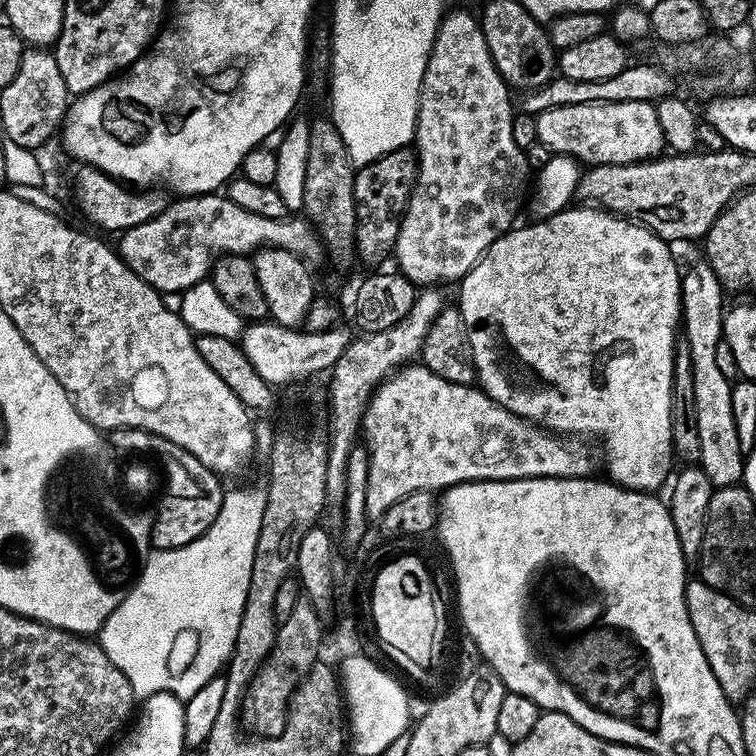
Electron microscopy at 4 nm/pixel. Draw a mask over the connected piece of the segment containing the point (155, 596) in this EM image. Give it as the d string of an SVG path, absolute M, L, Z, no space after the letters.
M232 488L228 493L223 493L220 509L211 526L194 542L190 542L186 546L181 548L161 547L156 550L156 553L145 562L144 569L142 569L143 564L139 569L141 572L140 577L136 580L136 585L125 596L119 597L116 609L108 615L106 622L100 627L98 643L101 650L110 658L110 662L114 662L114 666L130 682L133 697L147 698L156 692L169 692L171 696L176 696L180 701L186 702L194 694L198 694L198 690L202 690L202 686L206 686L206 682L210 682L210 678L221 675L222 669L232 656L234 642L238 638L238 626L242 622L242 610L246 606L246 590L250 590L250 566L254 566L254 546L258 542L258 530L262 526L264 501L265 493L260 490L247 492L244 488Z

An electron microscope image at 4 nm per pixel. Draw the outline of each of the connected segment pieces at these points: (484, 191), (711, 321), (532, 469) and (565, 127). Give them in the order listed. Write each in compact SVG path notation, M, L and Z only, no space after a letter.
M449 7L440 19L422 78L414 137L416 185L412 187L404 217L400 220L394 249L395 267L410 283L444 286L447 280L463 280L484 251L517 223L516 211L520 203L525 203L530 169L524 149L515 144L510 131L514 100L508 95L510 89L498 74L494 58L490 58L490 46L486 46L479 19L464 8Z
M700 262L680 277L682 305L682 340L690 350L694 376L694 406L698 418L700 459L698 466L710 478L713 489L728 488L744 479L745 453L740 450L738 434L734 430L734 413L730 411L732 384L718 366L718 344L724 334L725 289L721 288L714 270L707 262Z
M412 362L407 366L391 373L390 376L372 394L367 404L362 421L362 440L368 449L368 485L366 486L366 510L369 517L379 518L390 510L390 506L407 495L414 494L415 491L443 490L451 488L454 484L465 484L475 480L513 480L514 478L570 478L571 476L587 477L592 468L592 464L580 452L575 452L572 448L567 448L563 439L557 438L553 433L532 424L529 420L523 420L521 416L516 416L508 412L499 404L491 400L483 390L472 384L455 384L446 378L438 378L430 369L424 367L423 363Z
M590 102L574 106L554 106L536 117L538 141L554 154L572 156L584 166L598 164L633 164L639 160L657 159L665 151L662 126L658 126L658 114L652 102Z

